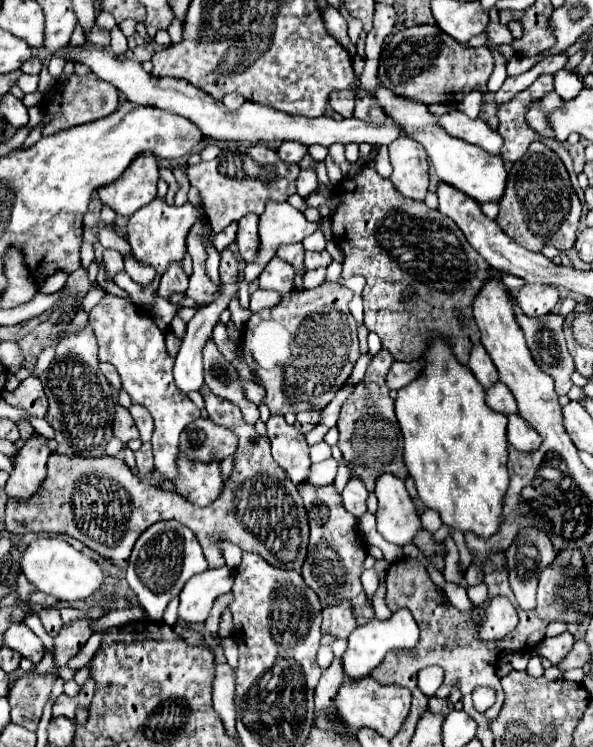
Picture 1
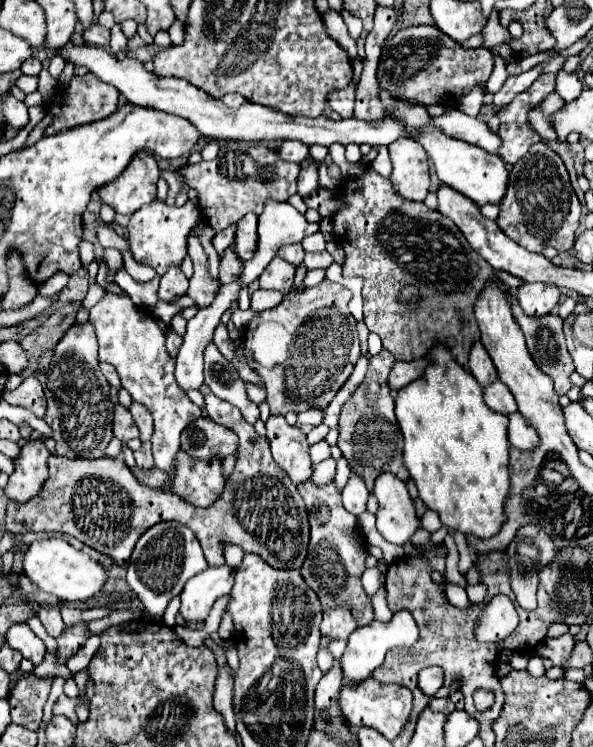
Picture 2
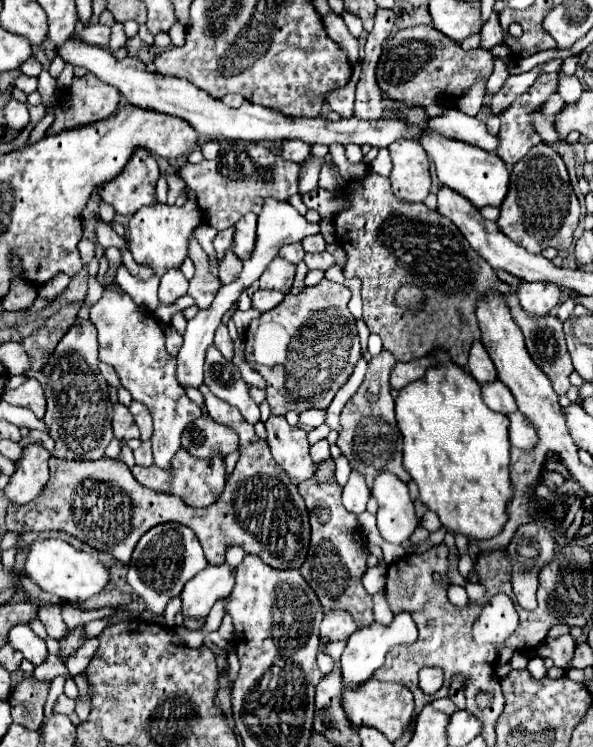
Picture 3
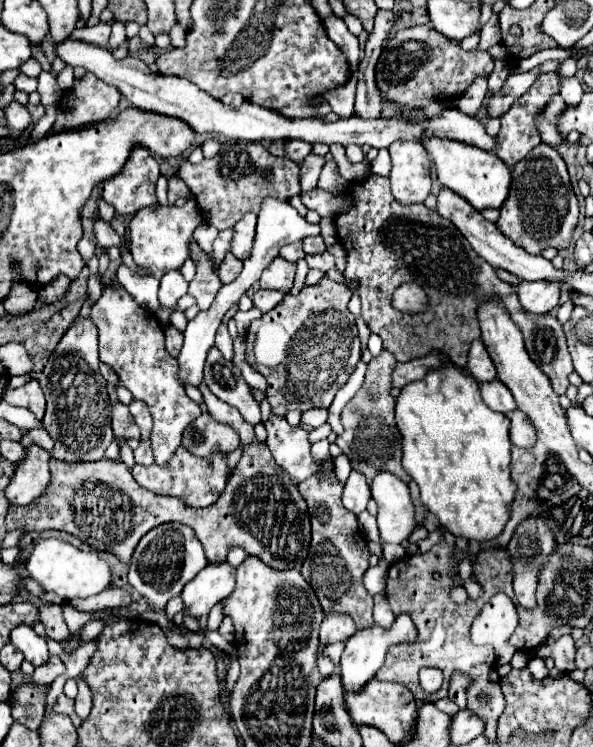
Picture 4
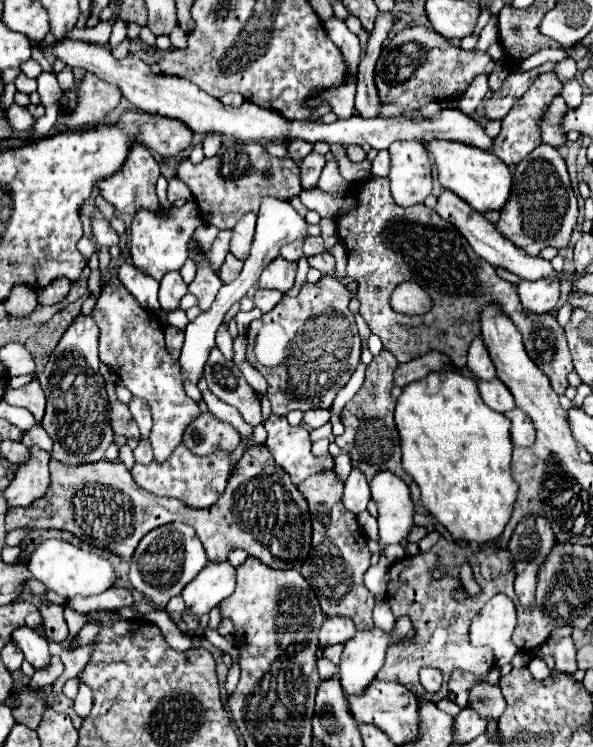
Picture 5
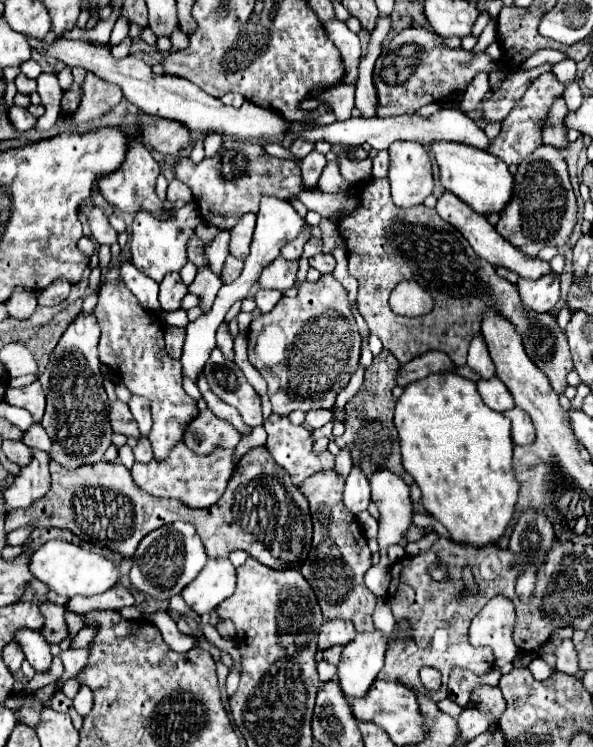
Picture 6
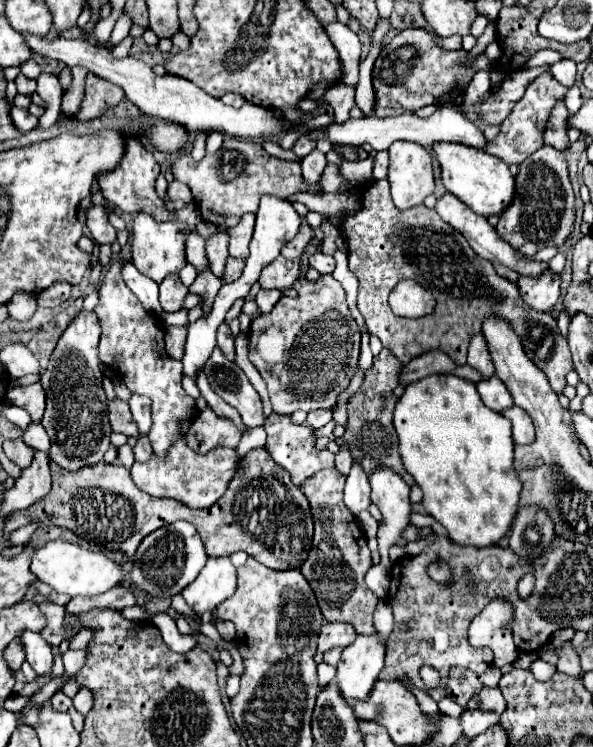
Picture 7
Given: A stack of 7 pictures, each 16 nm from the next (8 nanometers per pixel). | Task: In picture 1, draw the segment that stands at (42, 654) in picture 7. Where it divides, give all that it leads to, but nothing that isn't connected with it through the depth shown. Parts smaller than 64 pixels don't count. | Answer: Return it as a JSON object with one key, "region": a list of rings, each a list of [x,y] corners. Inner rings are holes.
{"region":[[[14,622],[6,632],[4,632],[4,644],[10,646],[12,650],[20,652],[24,658],[32,660],[34,664],[40,662],[44,654],[44,646],[40,638],[22,622]]]}

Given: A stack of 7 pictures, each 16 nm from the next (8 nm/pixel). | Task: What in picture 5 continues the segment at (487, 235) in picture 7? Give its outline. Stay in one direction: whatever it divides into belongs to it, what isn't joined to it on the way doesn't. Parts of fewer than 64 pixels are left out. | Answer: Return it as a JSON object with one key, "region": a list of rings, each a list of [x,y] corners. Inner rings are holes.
{"region":[[[442,190],[442,194],[438,196],[438,206],[436,206],[436,212],[444,218],[444,220],[450,220],[458,230],[460,234],[470,242],[470,246],[474,248],[474,252],[478,256],[482,256],[486,262],[490,262],[494,268],[504,268],[512,274],[516,274],[518,278],[522,280],[542,280],[542,278],[550,278],[550,280],[562,280],[562,276],[566,272],[558,272],[552,268],[552,264],[540,256],[528,256],[522,248],[516,248],[508,238],[504,238],[498,228],[488,222],[480,212],[472,210],[470,204],[466,204],[460,196],[456,196],[454,192],[450,190]]]}

